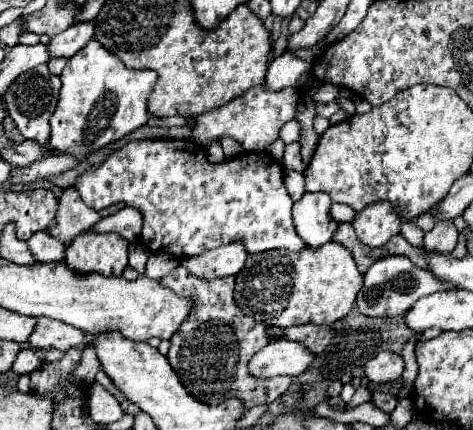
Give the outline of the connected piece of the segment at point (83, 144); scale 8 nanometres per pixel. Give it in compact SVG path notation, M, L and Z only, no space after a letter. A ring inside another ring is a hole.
M92 38L68 60L60 80L62 88L58 106L50 118L52 134L48 148L54 154L88 156L148 122L146 100L158 74L154 70L128 70L114 54L108 54L108 50Z

